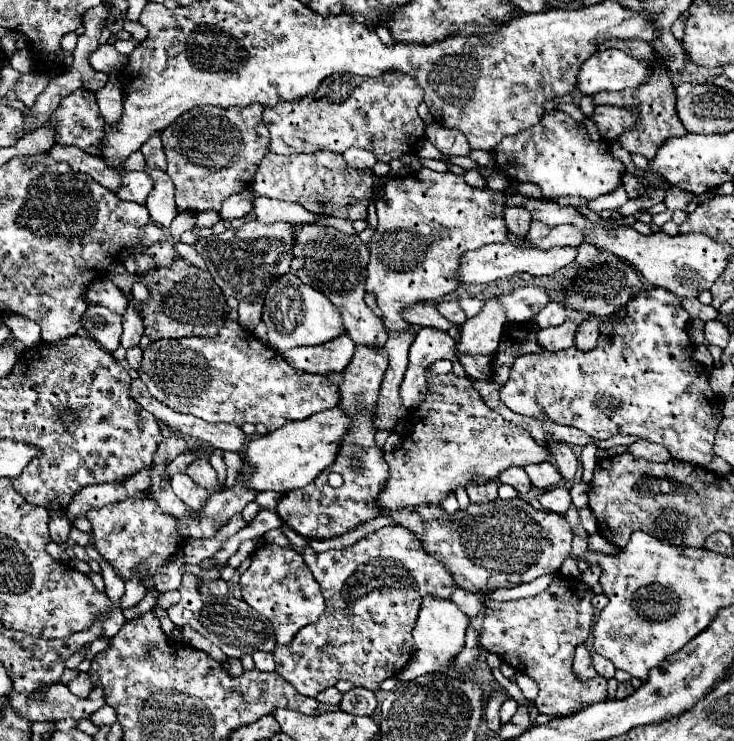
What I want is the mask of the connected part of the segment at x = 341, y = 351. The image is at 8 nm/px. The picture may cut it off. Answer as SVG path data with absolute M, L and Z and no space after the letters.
M347 333L335 337L333 341L321 343L321 345L313 345L313 347L297 347L297 349L289 349L283 353L283 359L289 361L295 369L299 371L307 371L307 373L341 373L355 351L355 343L351 341L351 337Z

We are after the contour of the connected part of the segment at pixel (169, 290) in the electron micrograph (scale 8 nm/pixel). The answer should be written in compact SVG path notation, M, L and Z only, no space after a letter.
M175 257L169 269L153 269L147 277L127 273L121 263L109 267L107 277L129 295L131 285L141 279L149 287L149 299L143 305L145 335L151 339L179 339L179 337L215 337L227 319L227 301L207 269L199 269L181 257Z

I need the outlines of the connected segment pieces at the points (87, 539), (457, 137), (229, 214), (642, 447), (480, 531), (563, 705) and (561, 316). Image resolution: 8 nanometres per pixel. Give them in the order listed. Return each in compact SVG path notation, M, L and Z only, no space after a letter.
M71 527L71 531L69 531L69 537L71 537L71 539L73 539L77 545L81 545L81 547L95 545L93 537L91 537L91 535L87 535L87 533L83 533L83 531L79 531L77 527Z
M431 123L425 127L425 139L445 155L469 155L469 143L461 131Z
M249 187L247 191L241 191L229 199L223 201L223 207L219 211L219 217L221 219L227 219L227 221L233 221L233 219L239 219L239 217L245 217L251 209L253 209L253 201L255 201L255 191Z
M635 441L633 445L629 445L627 449L629 453L633 453L635 457L647 459L647 461L657 461L657 463L665 463L669 461L669 451L663 445L657 443L649 443L649 441Z
M519 497L495 499L489 505L469 505L465 513L459 511L453 519L449 519L441 507L425 505L399 511L395 521L417 533L423 541L423 549L449 569L459 587L481 595L501 587L519 587L557 571L569 555L573 539L573 531L561 515L535 511Z
M557 571L553 573L551 585L535 597L485 603L485 619L479 633L481 647L489 653L497 653L507 665L519 673L527 673L539 685L535 705L543 715L571 715L585 705L607 699L605 678L598 675L581 681L571 667L575 647L587 641L591 633L591 623L595 617L595 607L591 605L593 595L593 589L589 589L583 581L575 581L573 595L573 581Z
M551 301L547 307L543 307L537 315L535 315L535 323L539 323L539 327L551 327L551 325L561 325L567 319L567 311L561 303Z

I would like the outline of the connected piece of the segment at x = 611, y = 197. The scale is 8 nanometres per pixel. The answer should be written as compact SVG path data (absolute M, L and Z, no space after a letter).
M619 185L613 193L601 195L601 197L597 197L595 201L591 201L591 211L595 211L595 213L599 213L599 211L603 211L603 209L613 211L613 209L619 209L621 205L625 205L627 201L629 201L629 197L625 195L625 187Z

